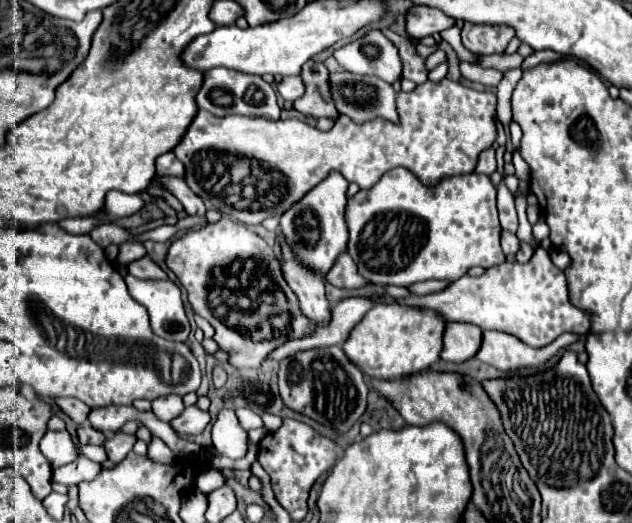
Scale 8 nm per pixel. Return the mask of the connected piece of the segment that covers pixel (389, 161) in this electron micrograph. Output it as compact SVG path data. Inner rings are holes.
M447 78L441 80L441 82L437 82L437 84L427 80L425 84L419 84L419 86L417 86L413 92L409 92L409 94L399 92L399 94L397 94L397 114L399 114L399 122L385 122L383 118L373 118L373 122L363 122L363 124L357 124L357 122L353 122L351 118L339 116L337 122L335 122L335 126L333 126L331 130L321 132L319 128L315 128L315 126L311 126L311 124L307 124L307 122L303 122L303 120L297 120L297 118L293 118L293 120L277 120L277 122L271 122L271 120L265 120L265 118L249 118L249 116L223 116L223 118L217 118L217 116L209 114L207 110L197 110L197 114L195 114L193 122L189 124L187 132L183 134L183 138L179 140L179 144L173 148L173 154L177 154L177 158L183 162L183 166L185 166L185 182L189 184L189 188L191 188L197 196L201 196L203 200L207 200L215 210L219 210L219 212L223 212L223 214L229 214L229 216L233 216L235 220L243 222L243 224L253 226L253 224L263 222L263 220L269 218L269 216L281 216L291 204L295 204L297 200L301 200L307 190L311 190L315 184L319 184L319 182L329 174L329 170L341 172L347 182L357 182L359 188L371 188L371 186L383 176L383 172L387 172L387 170L391 170L391 168L395 168L395 166L405 166L407 170L411 170L413 174L417 174L423 184L433 186L433 184L437 184L443 176L463 176L463 174L473 172L481 150L487 150L487 148L493 146L493 142L497 140L497 122L495 122L495 116L497 116L496 94L493 94L493 92L477 92L477 90L471 90L471 88L463 86L463 84L453 82L453 80L447 80ZM227 156L231 156L231 158L235 160L235 170L241 168L239 174L241 174L243 178L239 176L239 178L233 178L233 180L231 180L231 174L237 174L237 172L233 170L233 164L227 164L227 160L225 160ZM223 160L225 160L225 176L229 174L229 178L227 178L229 184L223 186L223 190L221 190L221 164L223 164Z

